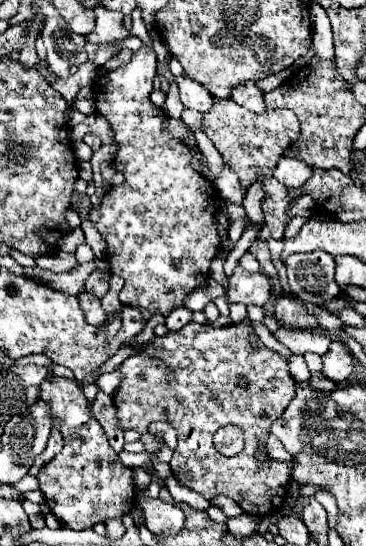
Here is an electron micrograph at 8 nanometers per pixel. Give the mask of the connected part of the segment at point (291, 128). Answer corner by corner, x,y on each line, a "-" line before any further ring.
214,99
212,109
202,115
202,131
216,145
230,169
238,175
244,189
248,189
258,177
274,173
278,161
298,139
298,129
298,117
290,109
268,109
264,113
250,113
230,99

